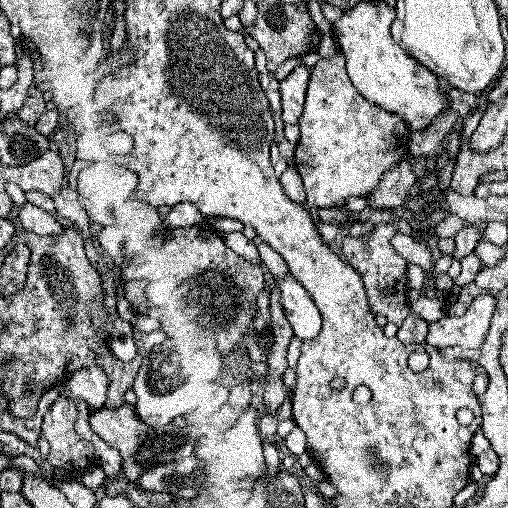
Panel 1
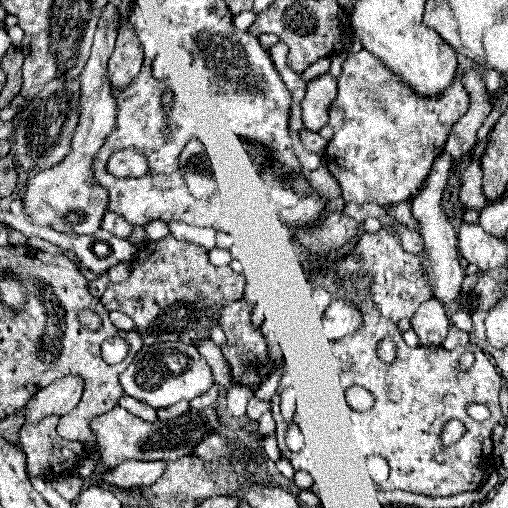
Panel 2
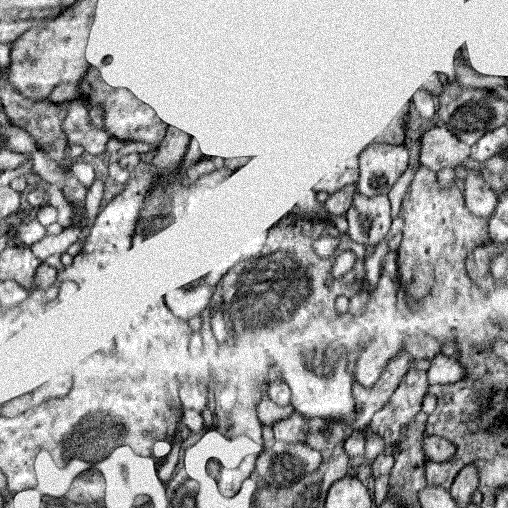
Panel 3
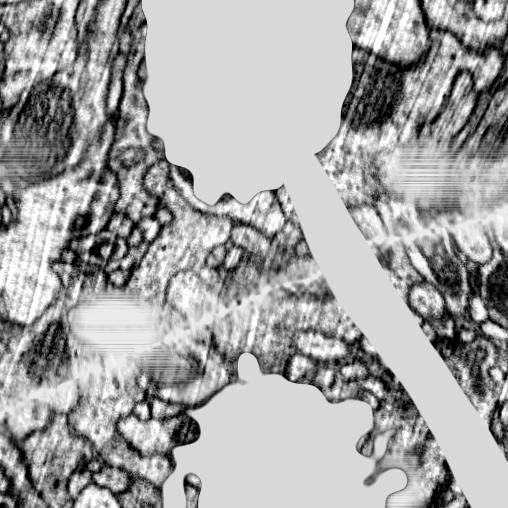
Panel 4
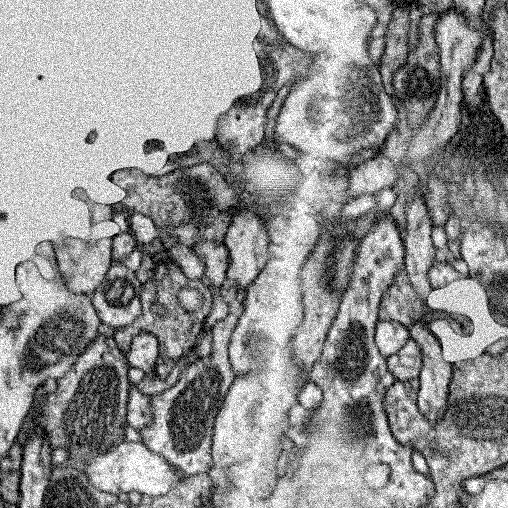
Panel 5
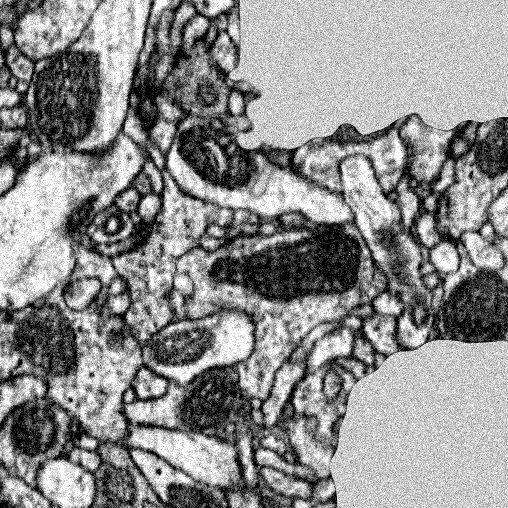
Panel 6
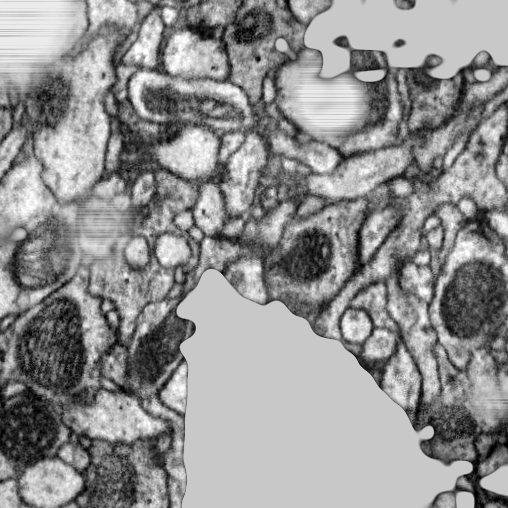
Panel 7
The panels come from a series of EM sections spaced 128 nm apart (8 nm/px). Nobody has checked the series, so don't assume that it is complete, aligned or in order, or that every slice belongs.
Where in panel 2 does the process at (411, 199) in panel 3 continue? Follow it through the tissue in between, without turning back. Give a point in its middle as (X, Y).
(29, 351)

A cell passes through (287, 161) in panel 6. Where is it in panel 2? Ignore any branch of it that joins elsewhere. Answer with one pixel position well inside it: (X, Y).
(312, 141)

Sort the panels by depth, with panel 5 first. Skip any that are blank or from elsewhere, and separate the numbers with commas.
5, 7, 6, 4, 2, 1, 3

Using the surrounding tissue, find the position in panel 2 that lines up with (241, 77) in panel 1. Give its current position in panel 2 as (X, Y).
(262, 77)

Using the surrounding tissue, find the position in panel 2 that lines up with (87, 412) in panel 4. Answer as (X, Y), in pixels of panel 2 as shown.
(79, 413)

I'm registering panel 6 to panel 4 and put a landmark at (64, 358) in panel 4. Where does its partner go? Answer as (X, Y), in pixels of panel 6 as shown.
(59, 332)

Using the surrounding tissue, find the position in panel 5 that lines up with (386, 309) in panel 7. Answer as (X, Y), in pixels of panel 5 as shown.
(416, 317)

